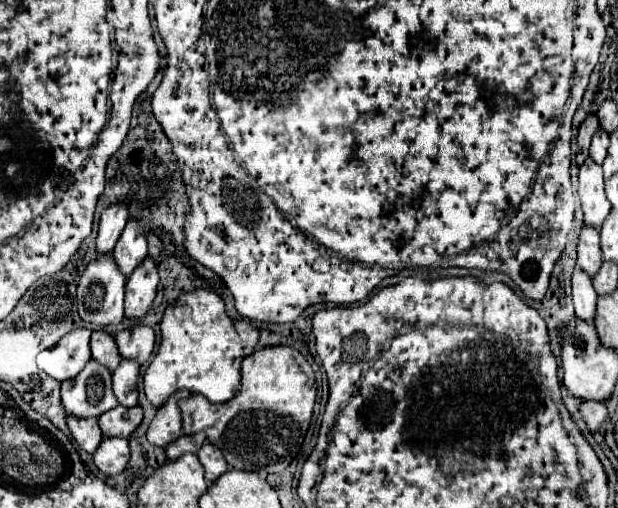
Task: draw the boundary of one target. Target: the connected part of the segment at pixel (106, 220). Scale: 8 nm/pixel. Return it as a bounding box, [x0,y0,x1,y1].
[96,201,130,255]

